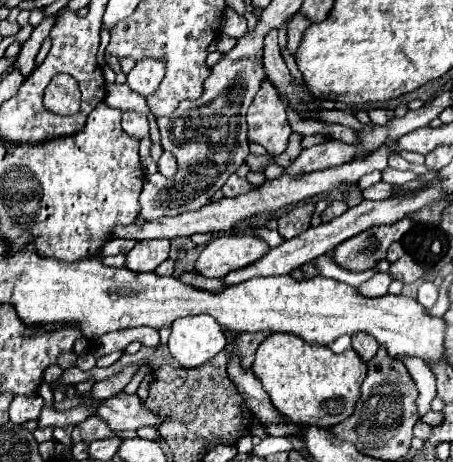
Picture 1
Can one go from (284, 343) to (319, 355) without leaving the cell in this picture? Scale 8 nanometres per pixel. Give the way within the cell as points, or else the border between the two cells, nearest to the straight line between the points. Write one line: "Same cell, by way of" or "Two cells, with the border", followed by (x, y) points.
Same cell, by way of (301, 359)

